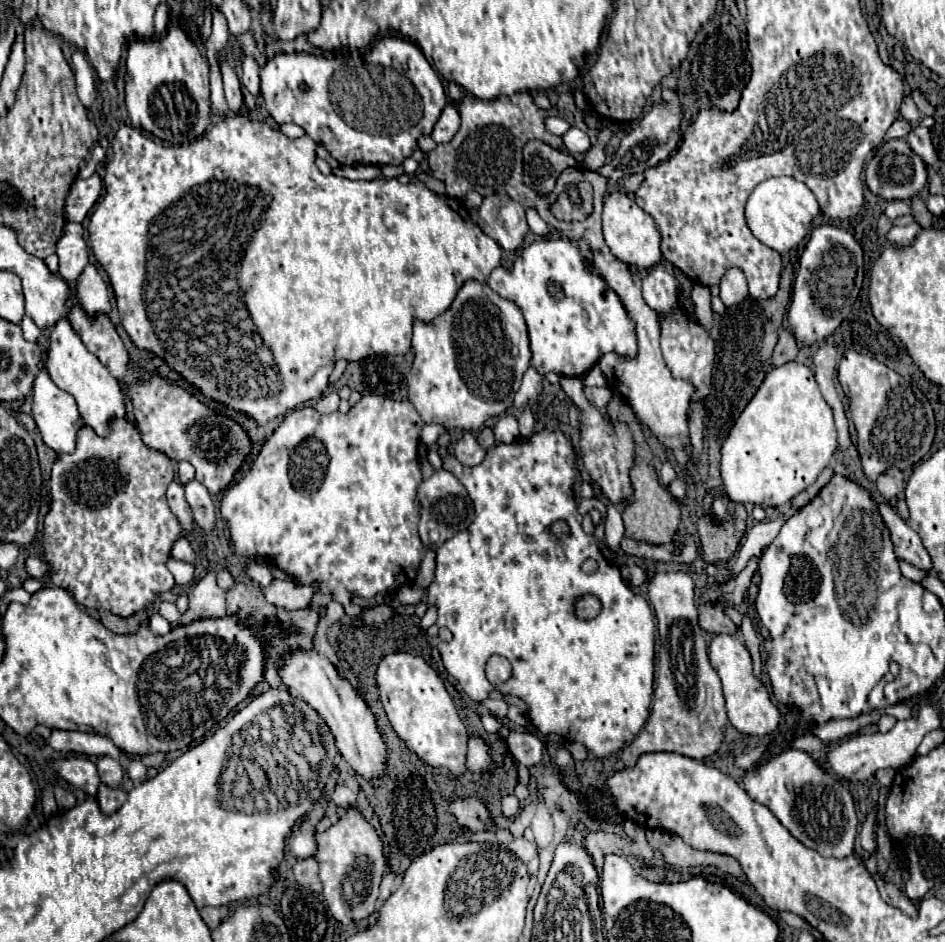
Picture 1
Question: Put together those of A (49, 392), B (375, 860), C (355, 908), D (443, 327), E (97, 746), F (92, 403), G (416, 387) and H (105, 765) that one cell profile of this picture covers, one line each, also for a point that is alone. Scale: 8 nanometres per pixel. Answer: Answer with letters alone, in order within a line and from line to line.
A
B C
D G
E
F
H

